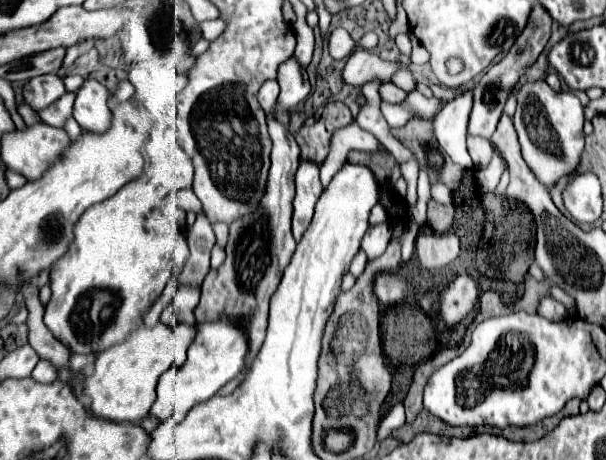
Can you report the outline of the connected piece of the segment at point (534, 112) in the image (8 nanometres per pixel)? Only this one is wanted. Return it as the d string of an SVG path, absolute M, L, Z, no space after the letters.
M545 80L525 82L517 94L517 110L513 116L515 130L519 134L521 152L527 166L537 174L545 186L553 186L561 176L571 174L579 164L579 154L583 152L583 104L573 92L557 94Z

